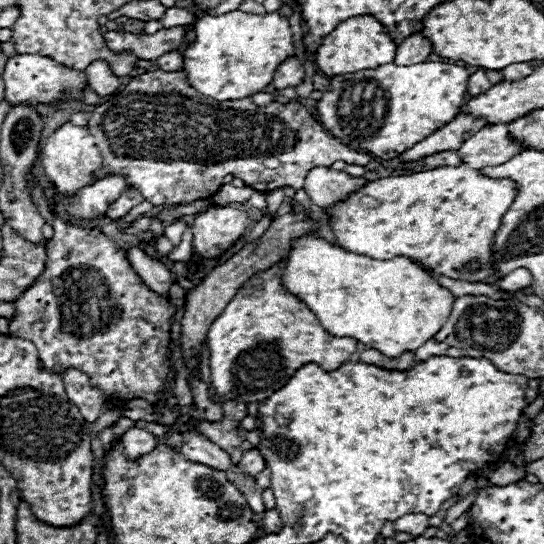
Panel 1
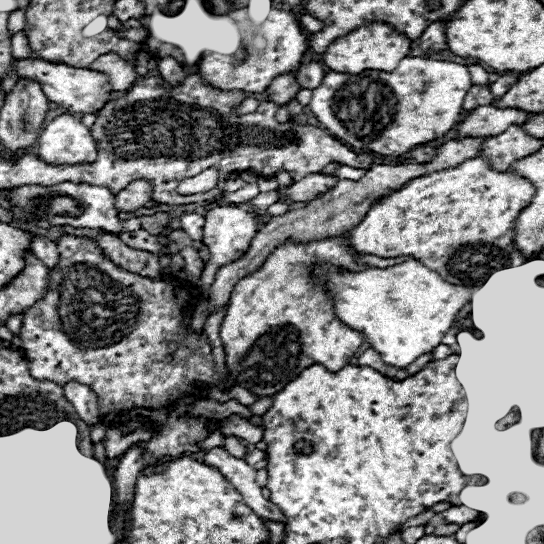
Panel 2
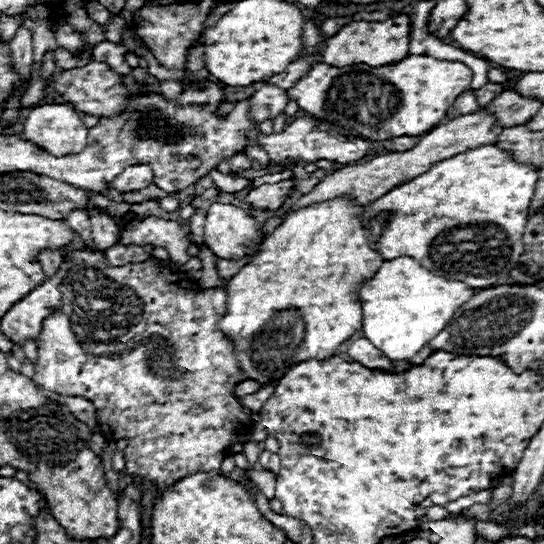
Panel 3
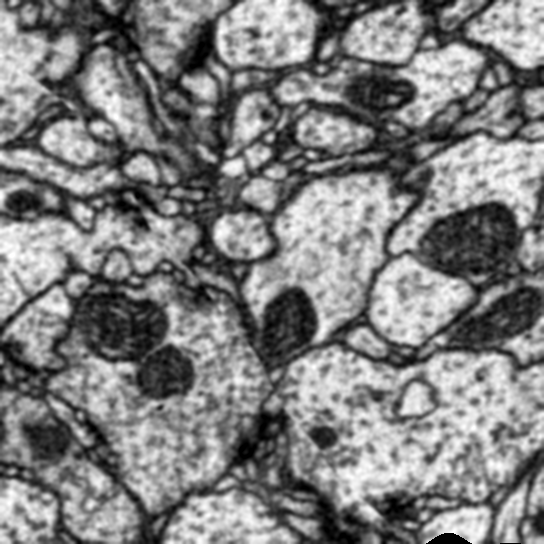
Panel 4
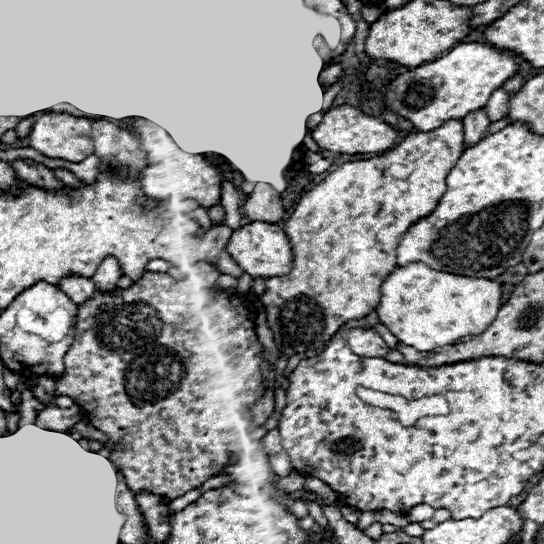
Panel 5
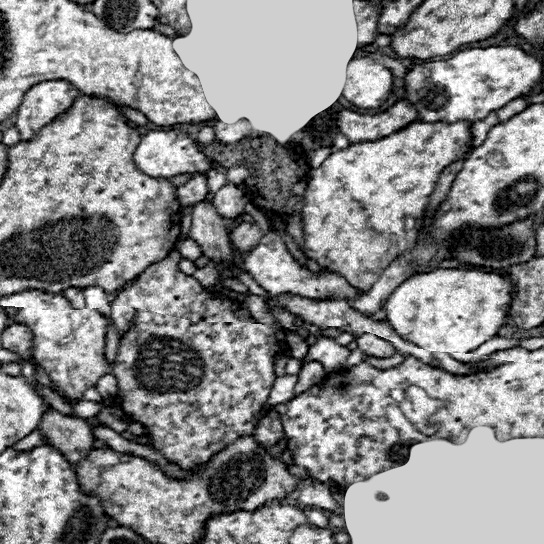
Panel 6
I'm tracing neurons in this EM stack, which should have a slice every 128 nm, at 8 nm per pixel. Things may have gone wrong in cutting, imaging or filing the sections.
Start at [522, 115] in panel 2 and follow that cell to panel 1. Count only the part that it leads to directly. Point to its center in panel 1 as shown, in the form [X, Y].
[447, 139]

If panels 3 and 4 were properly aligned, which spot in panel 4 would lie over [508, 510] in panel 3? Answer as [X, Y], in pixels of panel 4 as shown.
[507, 505]

